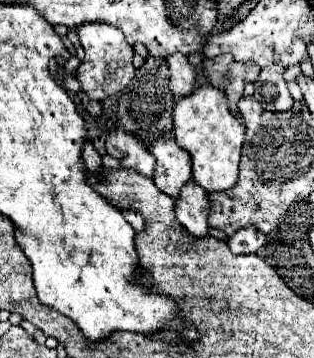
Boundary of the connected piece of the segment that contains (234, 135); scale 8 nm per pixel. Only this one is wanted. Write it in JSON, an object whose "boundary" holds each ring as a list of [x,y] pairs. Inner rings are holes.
{"boundary":[[[198,87],[186,99],[174,105],[176,143],[192,157],[192,179],[206,191],[226,191],[238,183],[240,147],[244,143],[244,127],[228,109],[224,91],[214,87]]]}

